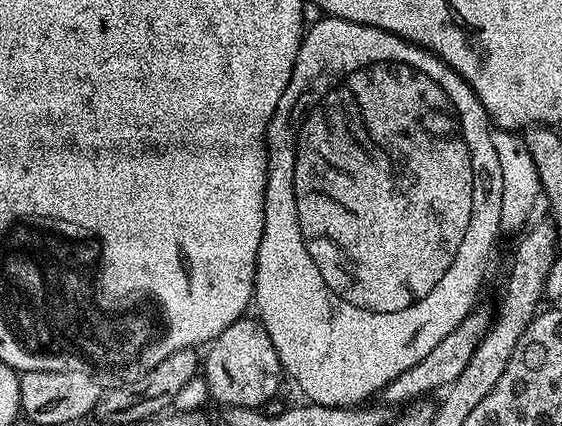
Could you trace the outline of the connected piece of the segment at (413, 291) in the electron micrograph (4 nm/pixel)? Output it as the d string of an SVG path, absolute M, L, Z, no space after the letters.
M320 17L316 24L309 26L304 32L304 38L300 41L298 57L294 61L294 69L290 73L290 81L278 101L278 109L274 109L272 120L268 122L268 134L266 136L266 146L268 149L268 180L264 190L264 228L258 245L256 254L256 286L254 288L254 311L261 323L264 324L266 333L270 333L270 341L280 358L280 365L285 376L288 375L294 382L300 386L300 391L304 394L305 400L326 405L327 407L354 407L363 404L372 394L383 392L384 386L398 373L406 373L442 337L454 333L458 325L464 318L477 306L476 294L480 291L480 286L484 283L484 274L488 271L488 258L492 255L492 246L496 243L496 234L501 234L500 218L502 217L502 165L498 165L498 156L494 153L494 141L492 140L492 131L490 130L490 120L486 109L478 101L474 89L465 79L460 76L453 67L447 67L437 55L431 51L426 51L422 47L415 47L413 43L408 43L400 39L394 33L383 31L370 25L358 25L354 21L345 19L333 19L331 17Z

